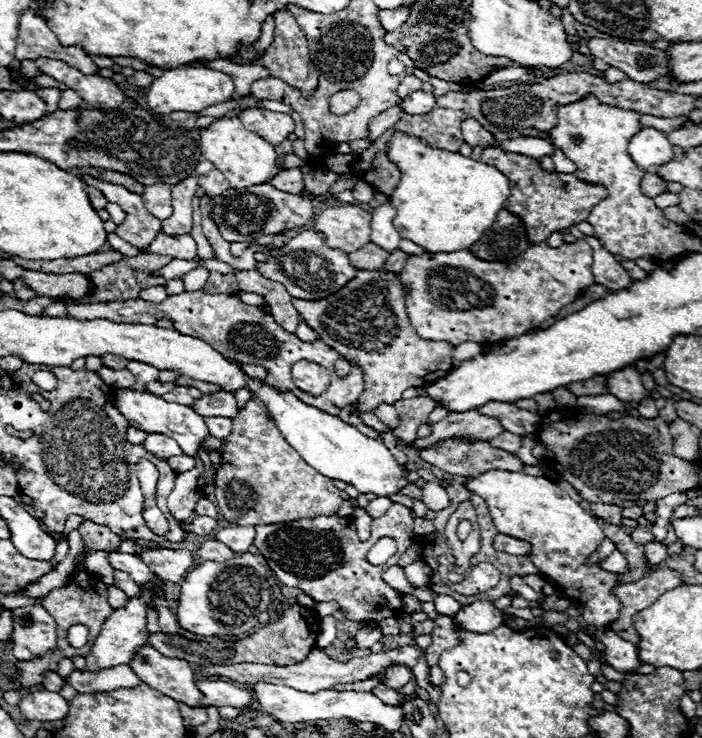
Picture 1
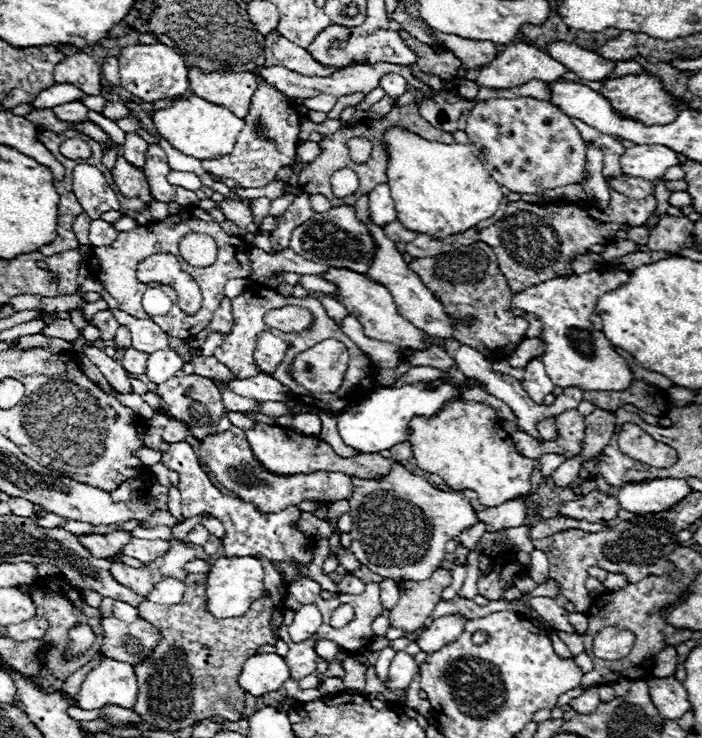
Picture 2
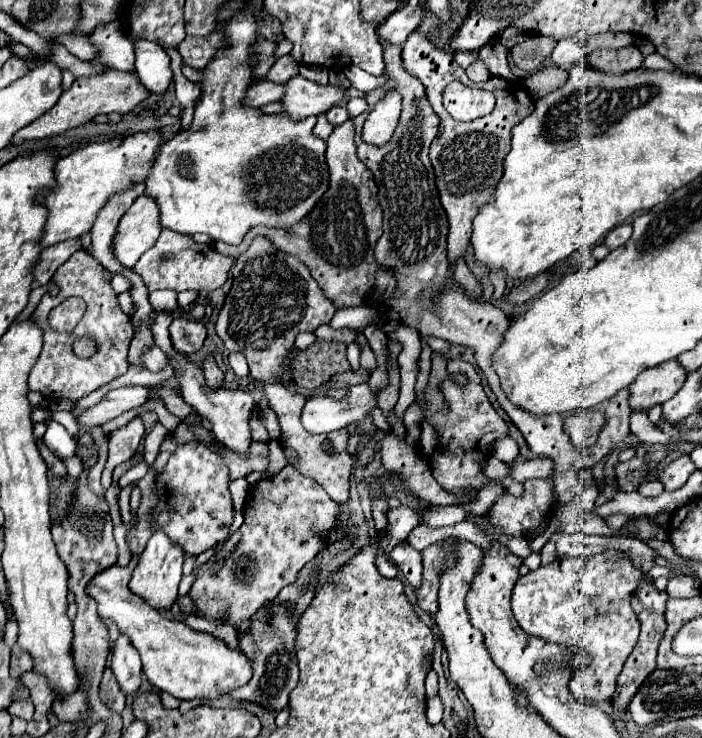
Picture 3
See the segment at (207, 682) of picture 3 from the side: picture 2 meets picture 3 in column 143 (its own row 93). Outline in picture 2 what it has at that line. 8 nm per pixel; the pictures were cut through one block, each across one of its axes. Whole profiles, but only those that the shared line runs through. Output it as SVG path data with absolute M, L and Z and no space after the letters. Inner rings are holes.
M626 74L622 78L606 80L600 94L620 112L620 116L632 116L632 120L640 120L642 124L668 124L676 120L678 108L672 104L672 96L662 90L662 82L656 76L648 74Z

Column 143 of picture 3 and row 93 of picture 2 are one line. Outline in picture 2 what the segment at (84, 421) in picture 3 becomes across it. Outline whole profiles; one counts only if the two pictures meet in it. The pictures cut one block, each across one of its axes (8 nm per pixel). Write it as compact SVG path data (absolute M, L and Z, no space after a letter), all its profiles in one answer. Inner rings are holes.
M388 74L380 80L380 88L384 88L392 100L398 100L406 92L406 80L400 74Z

